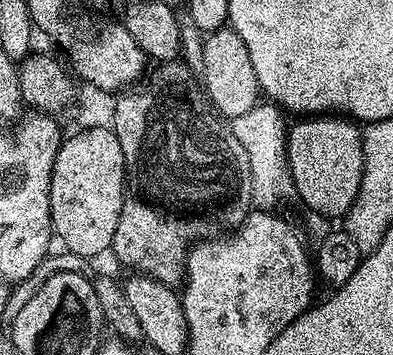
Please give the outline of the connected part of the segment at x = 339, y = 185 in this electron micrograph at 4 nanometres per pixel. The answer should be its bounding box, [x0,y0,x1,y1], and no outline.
[287,114,364,220]

